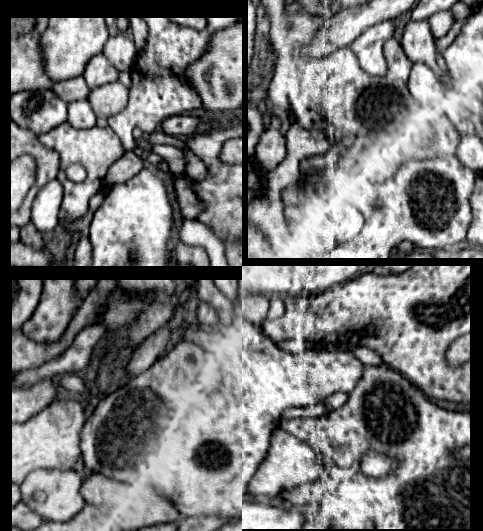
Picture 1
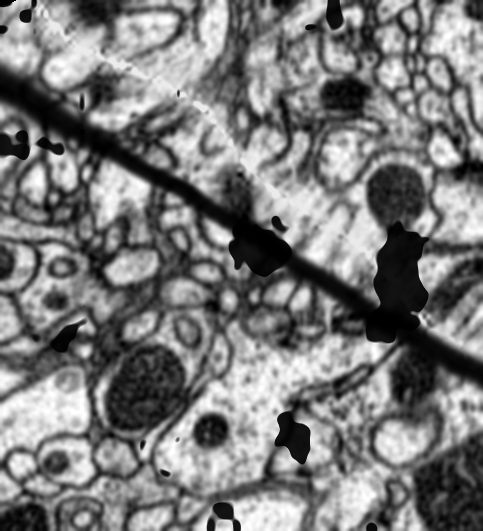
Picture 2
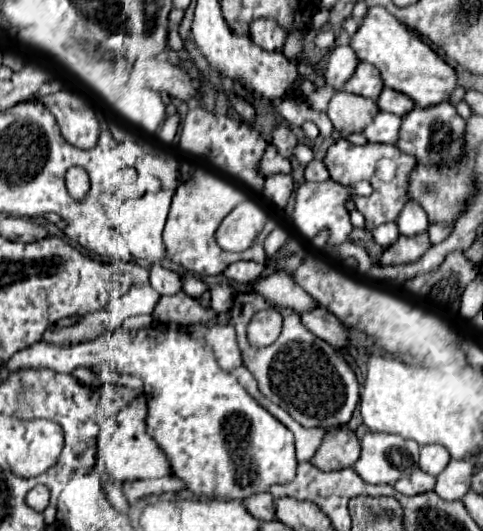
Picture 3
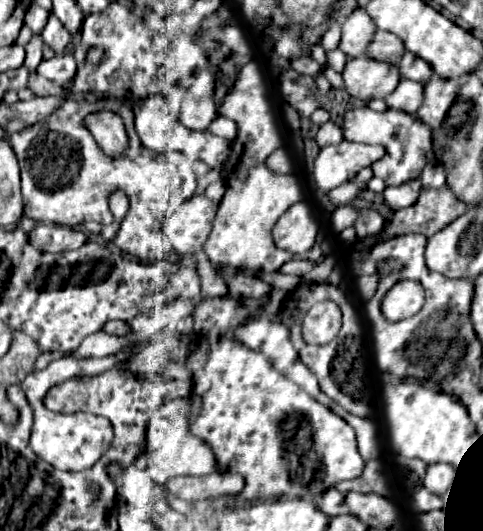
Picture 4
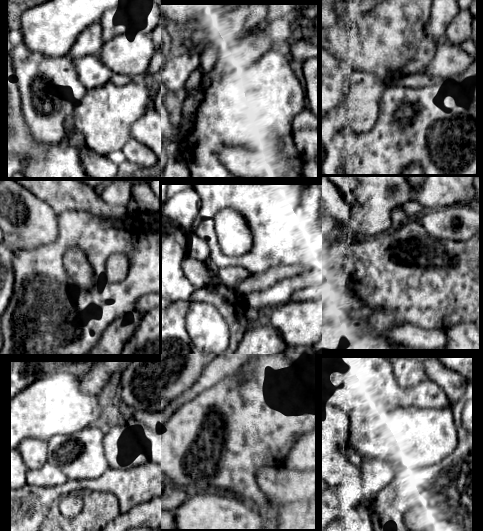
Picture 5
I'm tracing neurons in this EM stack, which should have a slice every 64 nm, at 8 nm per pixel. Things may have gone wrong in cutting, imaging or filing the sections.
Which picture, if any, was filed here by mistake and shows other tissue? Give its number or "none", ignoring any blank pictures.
none

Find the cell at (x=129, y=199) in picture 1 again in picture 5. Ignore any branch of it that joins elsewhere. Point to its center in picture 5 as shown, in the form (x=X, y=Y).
(x=152, y=129)

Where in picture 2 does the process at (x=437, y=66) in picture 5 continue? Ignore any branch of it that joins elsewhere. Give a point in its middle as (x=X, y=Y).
(x=392, y=74)

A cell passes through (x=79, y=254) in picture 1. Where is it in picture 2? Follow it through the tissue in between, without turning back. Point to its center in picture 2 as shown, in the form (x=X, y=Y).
(x=86, y=227)

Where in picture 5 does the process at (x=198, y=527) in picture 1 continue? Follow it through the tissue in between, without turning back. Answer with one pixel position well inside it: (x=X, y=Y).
(x=171, y=497)

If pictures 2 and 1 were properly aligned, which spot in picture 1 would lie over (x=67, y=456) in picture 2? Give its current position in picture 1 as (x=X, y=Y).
(x=48, y=492)

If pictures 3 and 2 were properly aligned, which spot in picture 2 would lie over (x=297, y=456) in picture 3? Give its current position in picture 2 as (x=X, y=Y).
(x=150, y=463)

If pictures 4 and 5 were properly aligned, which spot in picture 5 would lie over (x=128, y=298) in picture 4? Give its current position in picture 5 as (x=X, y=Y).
(x=373, y=280)

